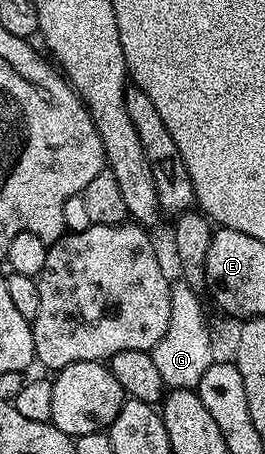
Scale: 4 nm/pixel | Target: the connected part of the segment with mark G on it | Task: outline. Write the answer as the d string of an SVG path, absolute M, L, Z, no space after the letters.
M182 279L172 284L169 327L165 327L165 335L161 335L158 343L149 350L153 363L168 390L198 390L201 375L205 375L213 360L211 329L207 326L207 317L203 314L203 305L199 302L199 296L200 294L190 289Z

